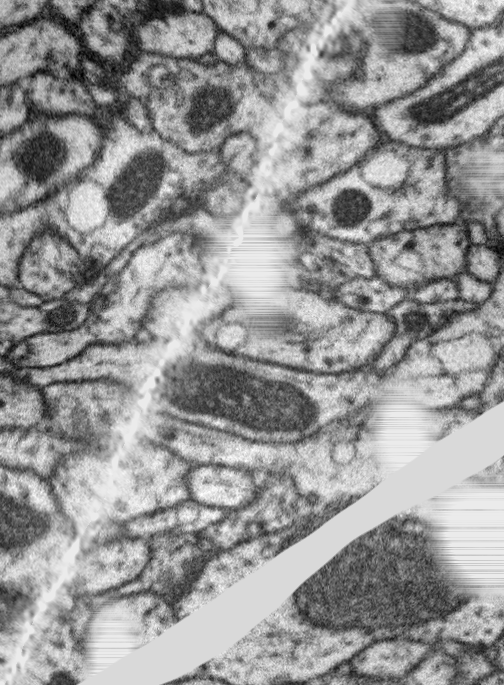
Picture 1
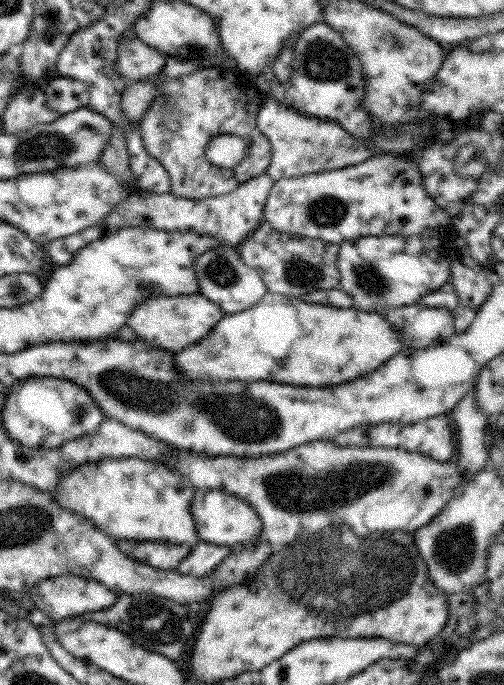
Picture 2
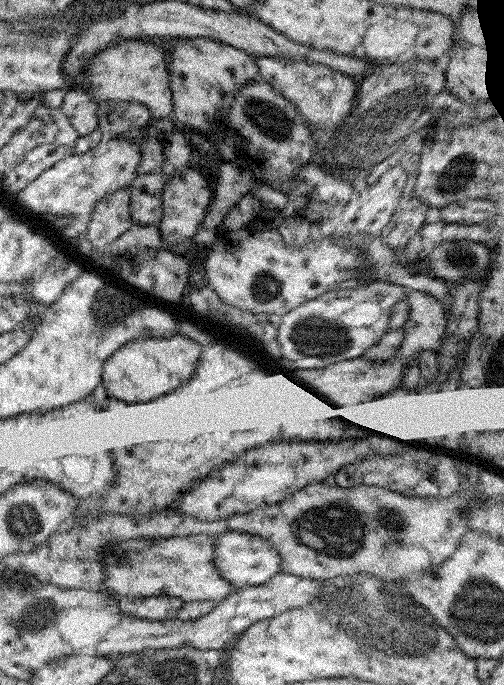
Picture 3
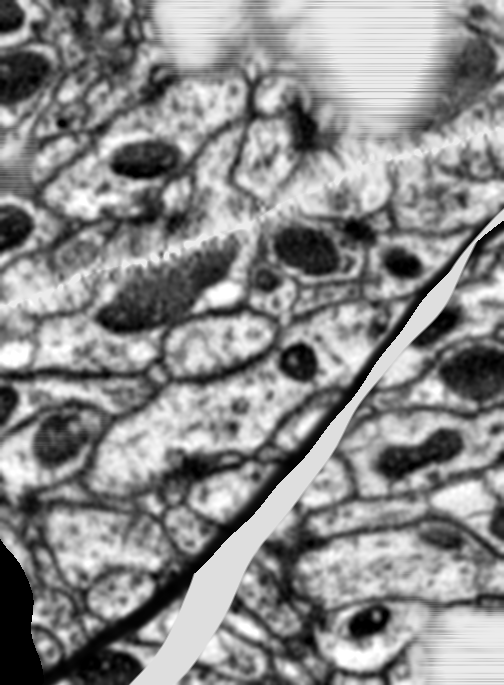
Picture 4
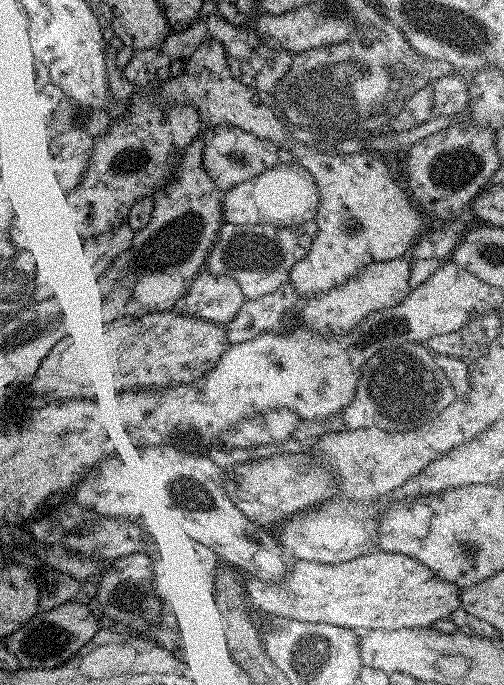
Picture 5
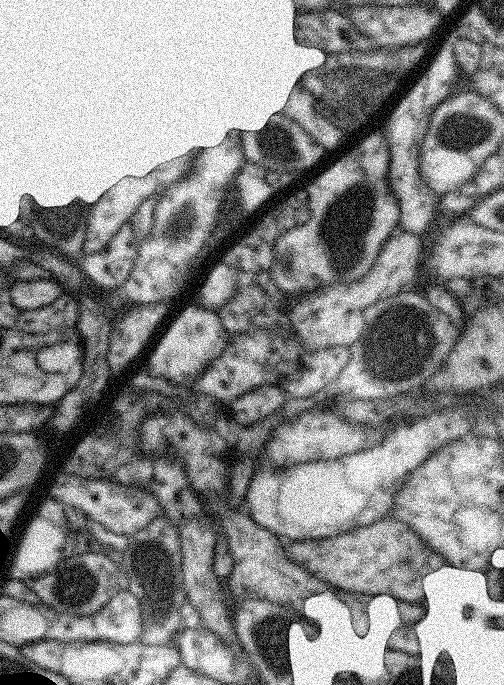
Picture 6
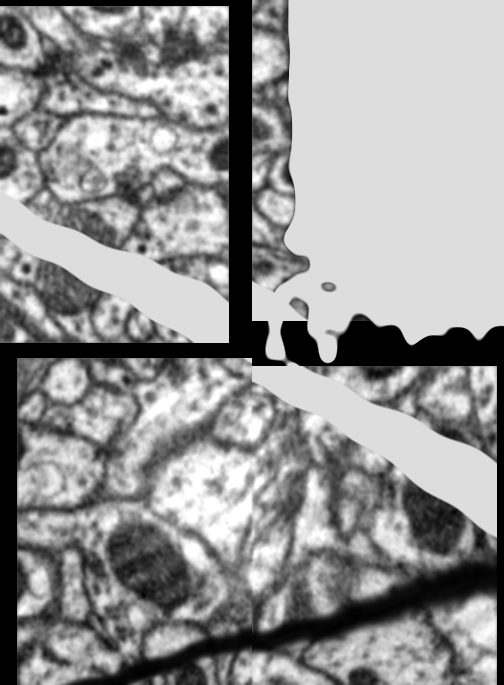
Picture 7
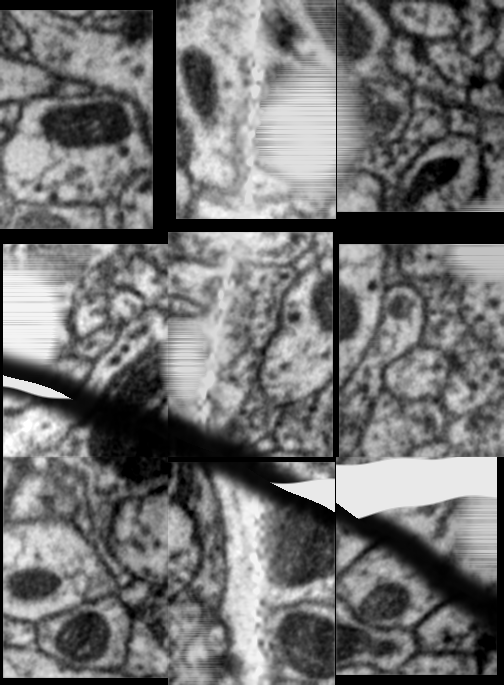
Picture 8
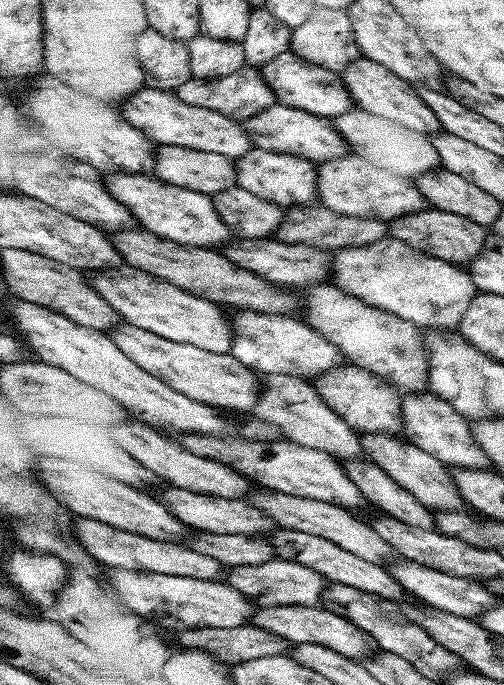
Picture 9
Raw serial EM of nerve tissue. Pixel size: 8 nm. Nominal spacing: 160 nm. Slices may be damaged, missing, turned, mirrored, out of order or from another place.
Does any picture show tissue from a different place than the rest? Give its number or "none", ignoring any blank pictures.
9

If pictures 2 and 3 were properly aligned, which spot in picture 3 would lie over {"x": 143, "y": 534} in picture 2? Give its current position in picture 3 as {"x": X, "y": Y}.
{"x": 153, "y": 595}

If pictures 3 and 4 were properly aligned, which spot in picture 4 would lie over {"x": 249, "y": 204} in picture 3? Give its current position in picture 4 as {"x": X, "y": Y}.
{"x": 309, "y": 122}

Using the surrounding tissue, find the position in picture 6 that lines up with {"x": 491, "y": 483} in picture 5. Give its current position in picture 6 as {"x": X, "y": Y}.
{"x": 492, "y": 439}

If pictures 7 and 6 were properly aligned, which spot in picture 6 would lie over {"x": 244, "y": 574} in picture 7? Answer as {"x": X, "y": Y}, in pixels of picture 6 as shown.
{"x": 202, "y": 426}

